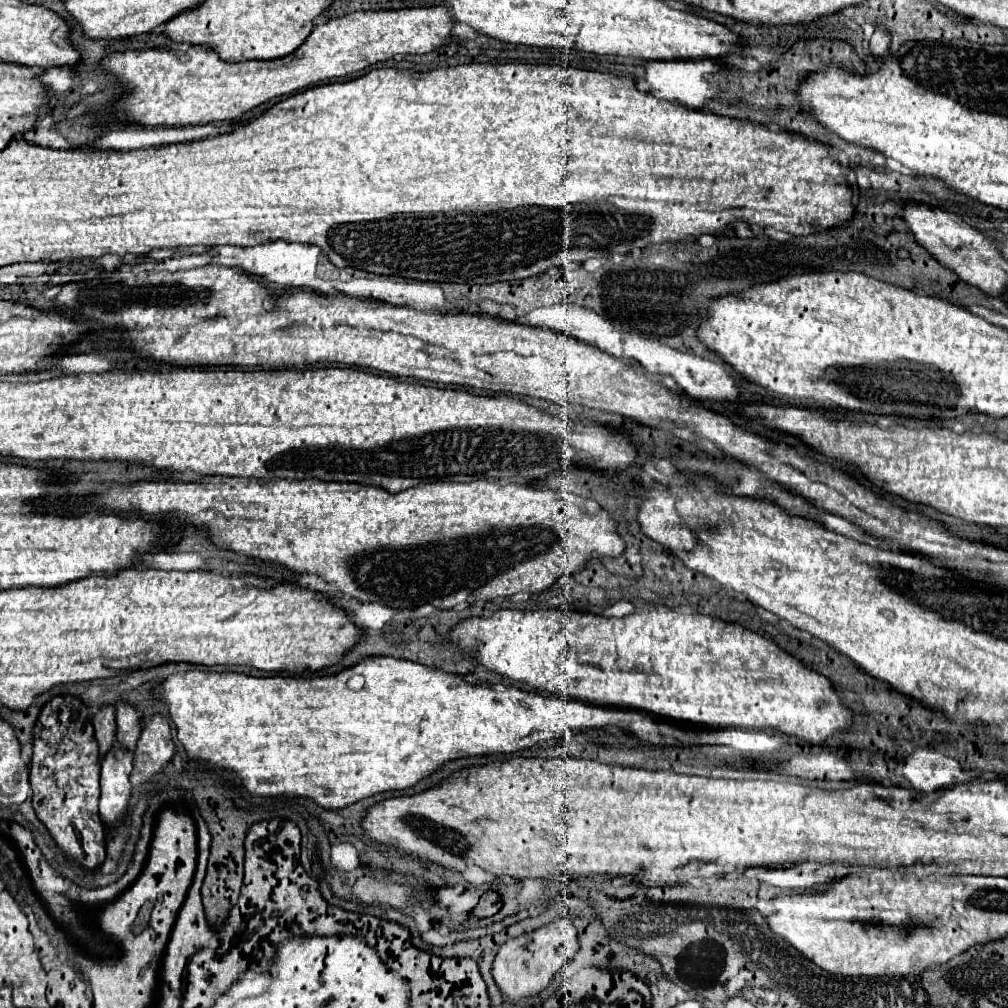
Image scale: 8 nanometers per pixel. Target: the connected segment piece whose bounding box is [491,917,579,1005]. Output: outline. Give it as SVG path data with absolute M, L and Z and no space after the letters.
M567 917L557 919L537 931L525 933L517 939L507 941L505 945L501 945L501 949L493 961L491 973L503 995L503 1001L515 1005L521 999L533 997L533 995L541 993L543 989L547 989L549 983L553 981L553 977L565 965L565 961L573 959L577 951L579 951L577 931L575 931L571 919L567 919Z

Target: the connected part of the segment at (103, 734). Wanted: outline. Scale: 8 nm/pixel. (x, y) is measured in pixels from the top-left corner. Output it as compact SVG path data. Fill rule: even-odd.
M103 707L95 717L93 717L93 727L95 727L95 739L99 745L99 757L103 759L115 745L115 709L113 707Z

